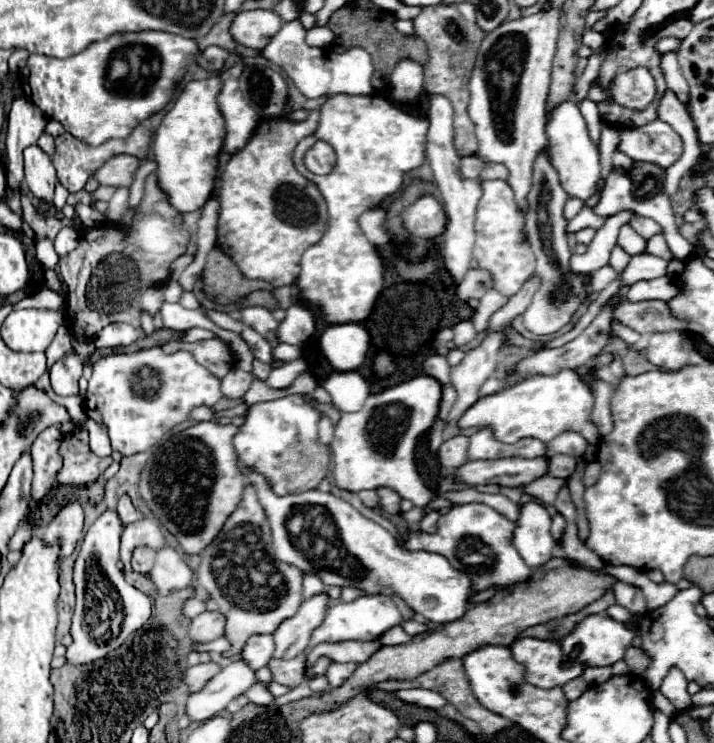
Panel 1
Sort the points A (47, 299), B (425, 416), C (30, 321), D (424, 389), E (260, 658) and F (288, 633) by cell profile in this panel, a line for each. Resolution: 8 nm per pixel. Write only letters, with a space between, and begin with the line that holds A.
A
B D
C
E
F

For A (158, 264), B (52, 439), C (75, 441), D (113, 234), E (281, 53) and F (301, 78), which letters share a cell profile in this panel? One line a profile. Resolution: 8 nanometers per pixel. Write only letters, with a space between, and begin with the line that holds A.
A D
B
C
E F

